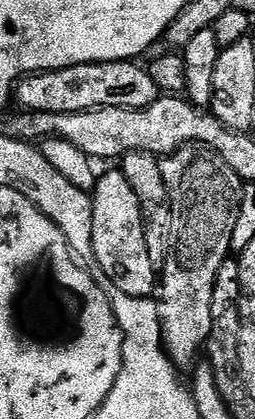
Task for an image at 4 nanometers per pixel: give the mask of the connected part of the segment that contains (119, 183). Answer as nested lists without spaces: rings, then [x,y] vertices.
[[[114,168],[95,181],[92,201],[92,245],[98,269],[120,292],[133,298],[151,297],[156,290],[156,268],[144,240],[146,225],[142,222],[140,200],[121,169]]]

